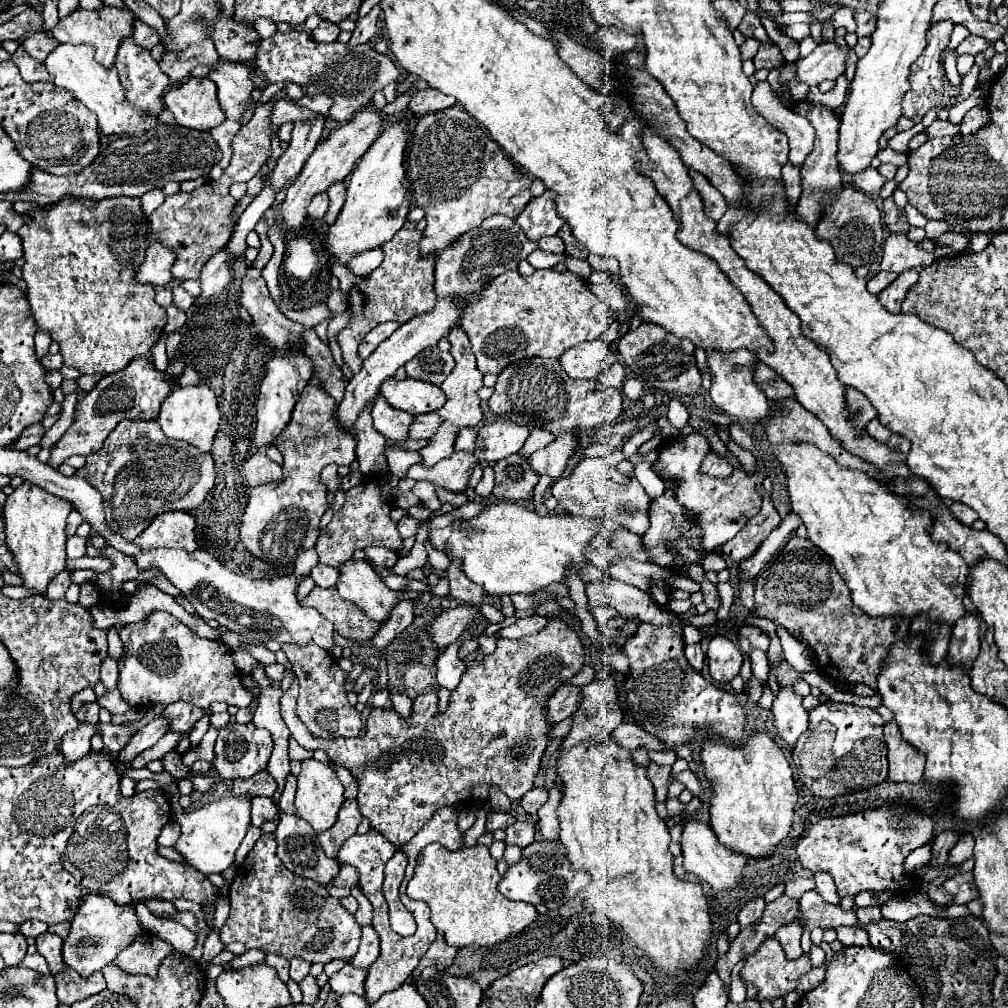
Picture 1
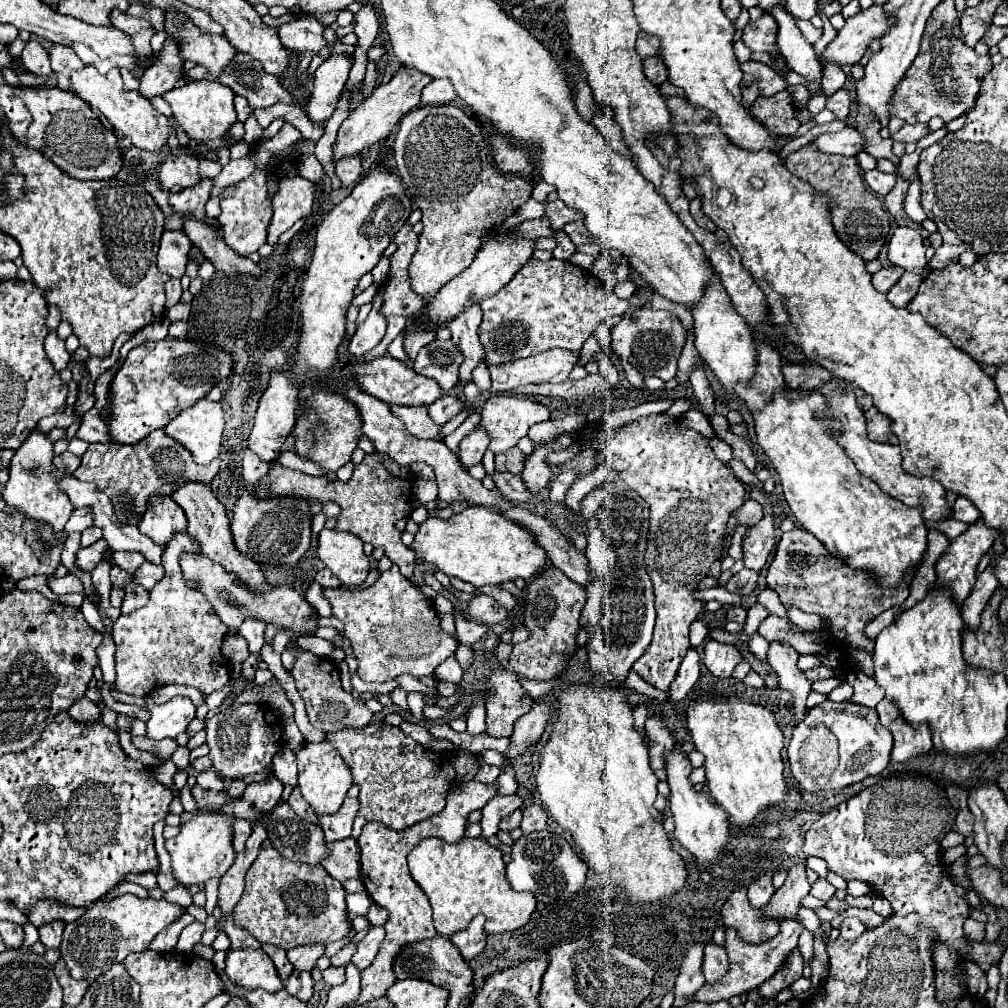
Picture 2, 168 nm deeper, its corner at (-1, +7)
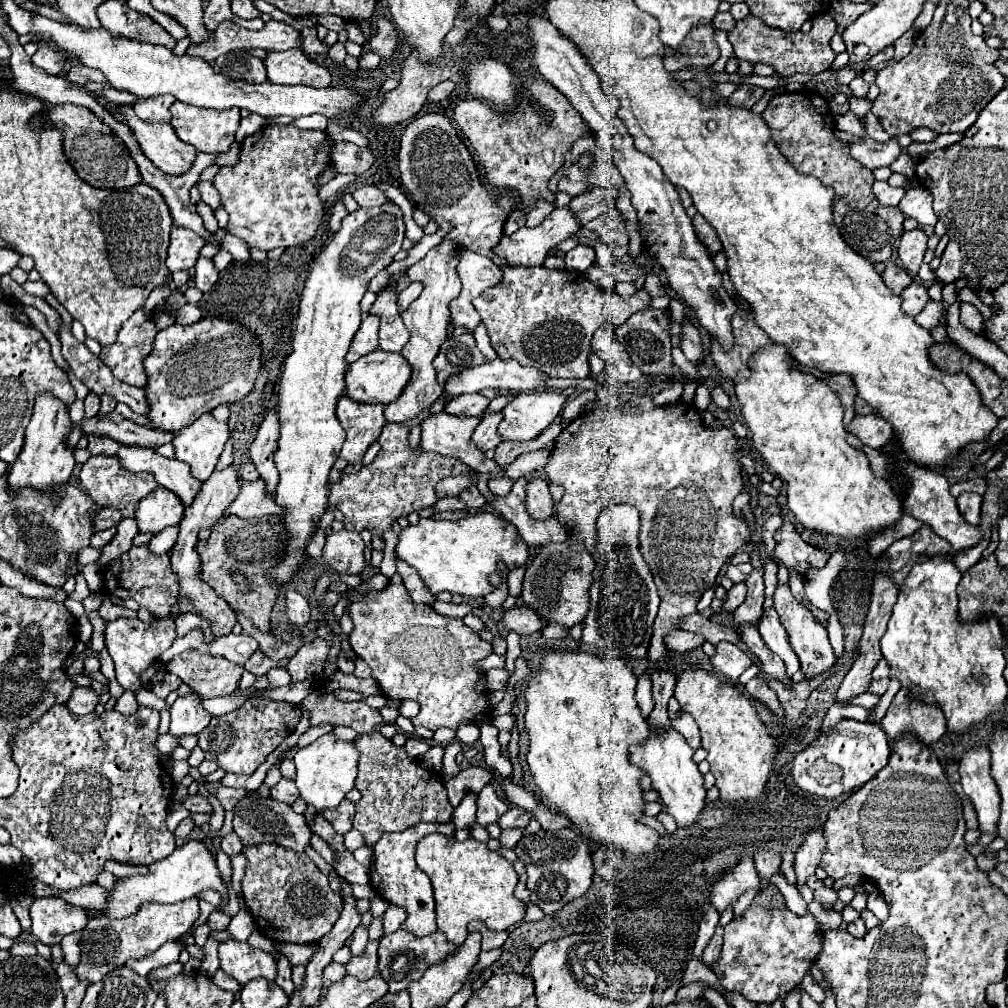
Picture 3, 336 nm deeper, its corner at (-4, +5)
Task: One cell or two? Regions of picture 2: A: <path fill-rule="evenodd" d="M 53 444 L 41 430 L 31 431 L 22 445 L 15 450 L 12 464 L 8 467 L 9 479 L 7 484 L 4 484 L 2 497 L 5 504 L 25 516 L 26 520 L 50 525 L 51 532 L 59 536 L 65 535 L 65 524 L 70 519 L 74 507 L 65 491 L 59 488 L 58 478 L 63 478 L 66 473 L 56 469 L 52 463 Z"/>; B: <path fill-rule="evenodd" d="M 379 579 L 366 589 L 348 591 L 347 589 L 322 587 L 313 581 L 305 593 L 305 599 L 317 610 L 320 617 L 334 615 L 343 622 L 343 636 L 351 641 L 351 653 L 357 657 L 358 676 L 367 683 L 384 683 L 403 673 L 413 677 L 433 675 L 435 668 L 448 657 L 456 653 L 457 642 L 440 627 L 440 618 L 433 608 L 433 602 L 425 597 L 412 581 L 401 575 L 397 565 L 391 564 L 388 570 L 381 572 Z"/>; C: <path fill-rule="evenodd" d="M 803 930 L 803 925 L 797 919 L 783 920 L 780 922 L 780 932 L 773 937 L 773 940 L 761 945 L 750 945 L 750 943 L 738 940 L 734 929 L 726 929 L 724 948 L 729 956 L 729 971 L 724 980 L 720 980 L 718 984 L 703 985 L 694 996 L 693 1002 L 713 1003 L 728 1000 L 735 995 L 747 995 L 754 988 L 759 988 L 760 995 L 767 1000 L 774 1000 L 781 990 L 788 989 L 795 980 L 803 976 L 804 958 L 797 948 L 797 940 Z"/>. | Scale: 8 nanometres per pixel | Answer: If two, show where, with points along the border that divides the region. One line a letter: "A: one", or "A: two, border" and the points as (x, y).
A: one
B: two, border (322, 587), (323, 598), (329, 604), (332, 614)
C: two, border (796, 948), (780, 963), (774, 973), (759, 988)

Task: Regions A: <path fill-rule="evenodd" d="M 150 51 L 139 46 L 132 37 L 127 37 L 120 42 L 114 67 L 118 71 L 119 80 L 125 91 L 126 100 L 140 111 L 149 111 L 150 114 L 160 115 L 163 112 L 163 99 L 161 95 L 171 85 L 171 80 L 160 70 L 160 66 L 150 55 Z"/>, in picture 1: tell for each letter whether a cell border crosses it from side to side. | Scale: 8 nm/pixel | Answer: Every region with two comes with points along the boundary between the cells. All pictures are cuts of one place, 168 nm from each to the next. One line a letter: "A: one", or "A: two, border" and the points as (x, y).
A: one

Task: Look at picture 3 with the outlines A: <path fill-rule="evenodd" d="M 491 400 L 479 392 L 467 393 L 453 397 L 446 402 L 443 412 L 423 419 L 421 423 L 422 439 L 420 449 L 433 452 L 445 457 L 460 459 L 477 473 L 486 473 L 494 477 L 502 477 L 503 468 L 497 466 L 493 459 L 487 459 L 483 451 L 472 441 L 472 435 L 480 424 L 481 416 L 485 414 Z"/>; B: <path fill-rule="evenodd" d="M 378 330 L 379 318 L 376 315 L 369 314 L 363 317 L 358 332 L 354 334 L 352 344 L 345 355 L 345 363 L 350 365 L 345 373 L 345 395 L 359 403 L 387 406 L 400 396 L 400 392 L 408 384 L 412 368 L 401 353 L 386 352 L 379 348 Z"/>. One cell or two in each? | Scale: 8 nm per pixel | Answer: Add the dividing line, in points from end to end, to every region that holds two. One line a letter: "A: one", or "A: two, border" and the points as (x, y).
A: two, border (443, 412), (449, 412), (458, 416), (468, 415), (480, 418)
B: two, border (378, 348), (363, 354), (349, 364)

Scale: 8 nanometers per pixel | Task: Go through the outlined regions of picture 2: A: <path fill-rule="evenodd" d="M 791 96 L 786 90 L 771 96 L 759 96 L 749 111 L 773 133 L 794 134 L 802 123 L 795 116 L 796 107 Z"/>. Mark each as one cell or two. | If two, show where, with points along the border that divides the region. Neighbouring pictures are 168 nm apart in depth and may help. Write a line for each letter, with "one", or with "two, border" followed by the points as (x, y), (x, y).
A: one

